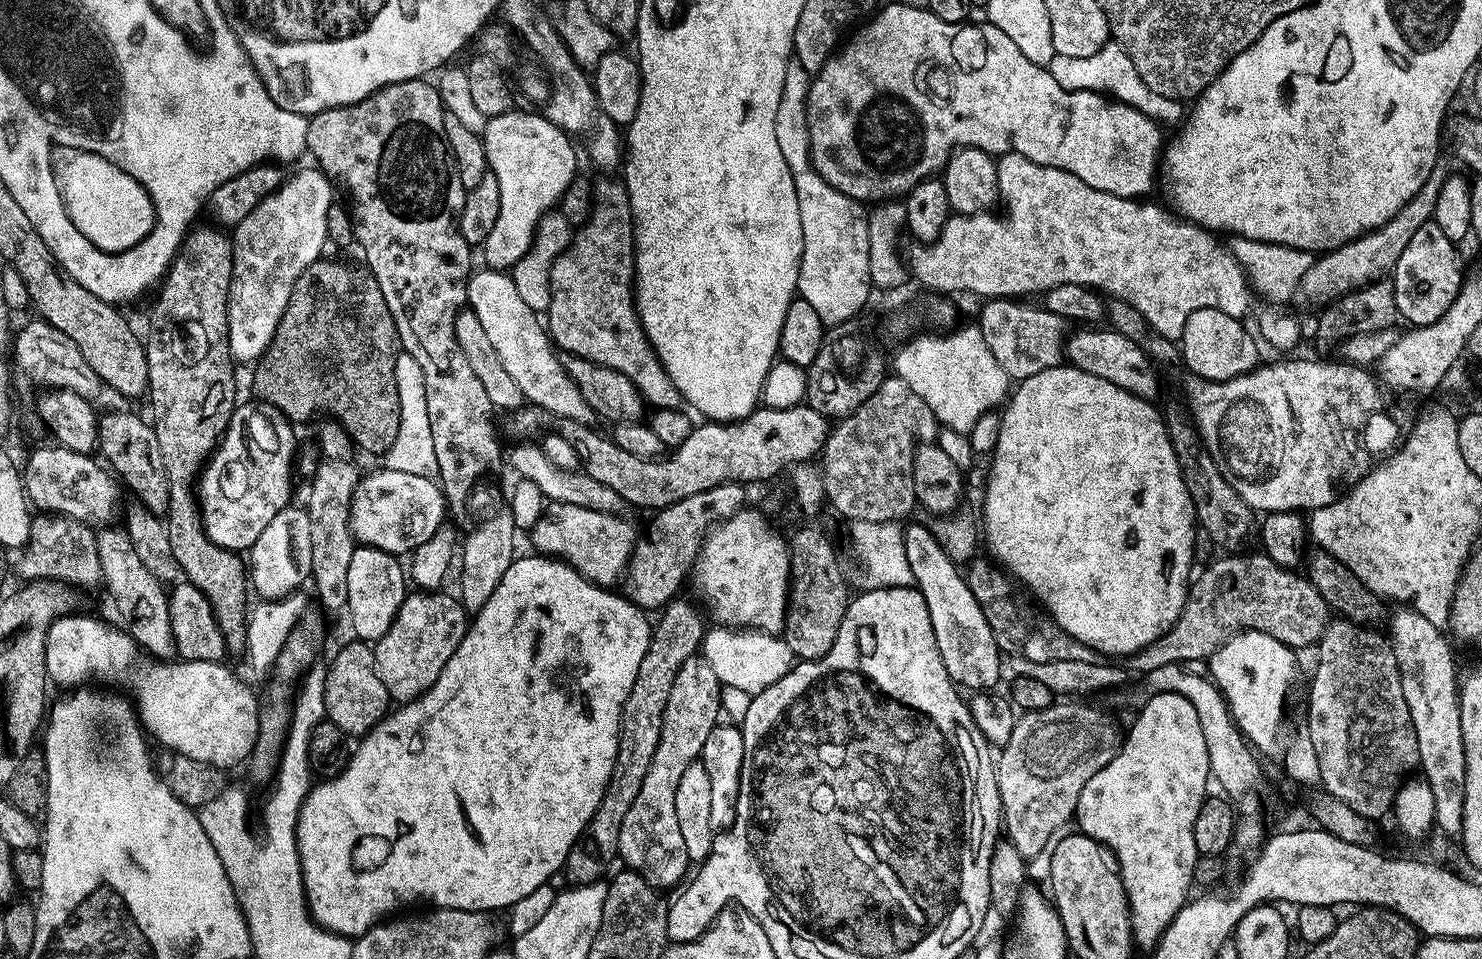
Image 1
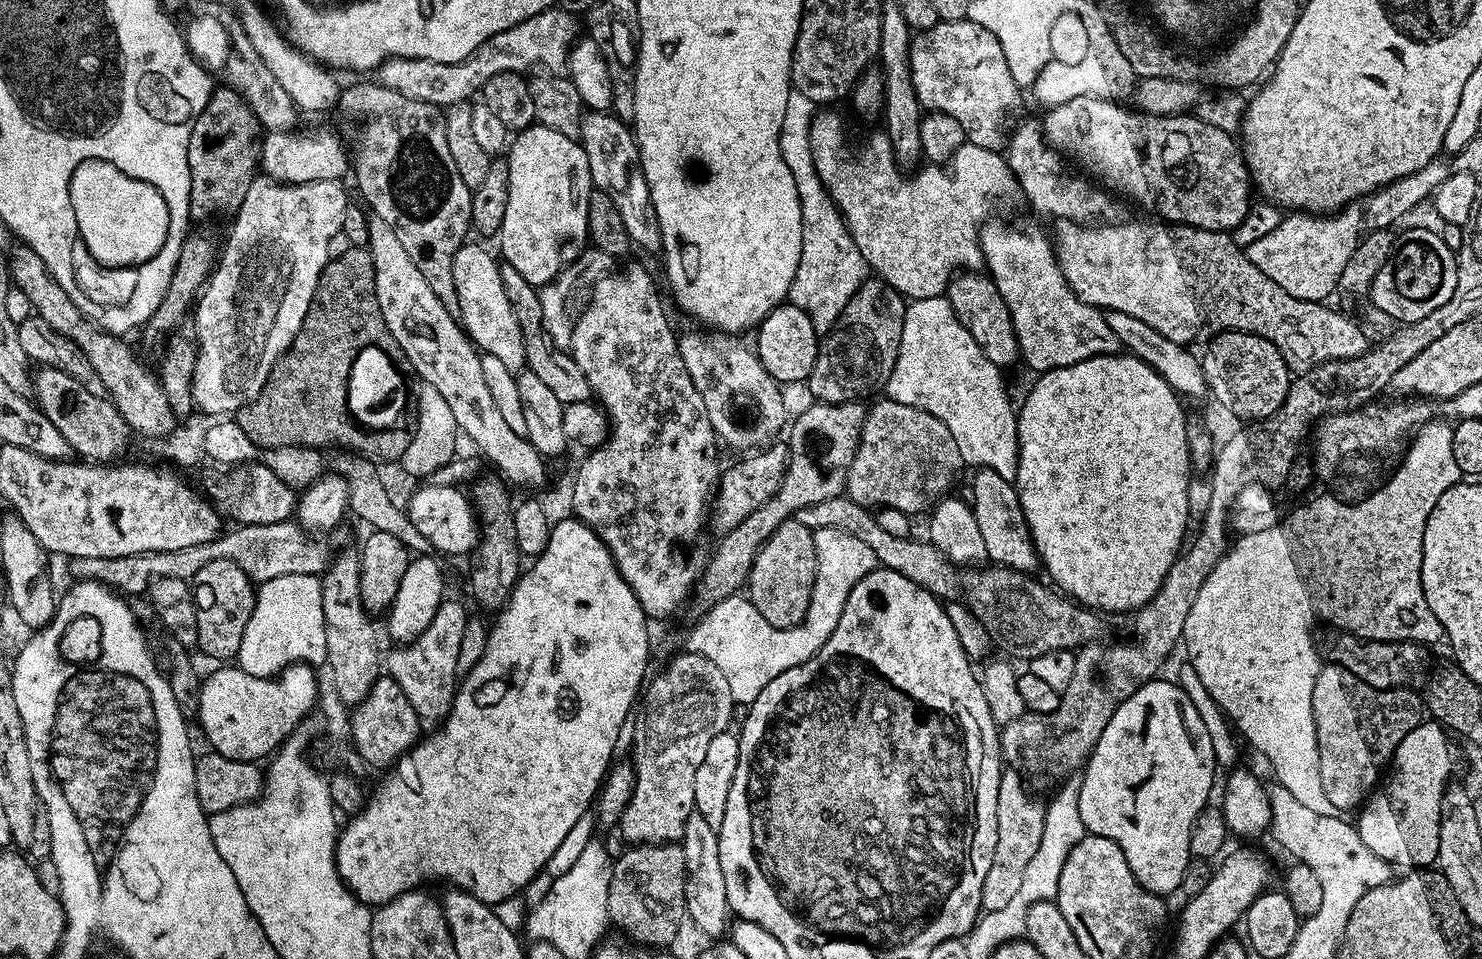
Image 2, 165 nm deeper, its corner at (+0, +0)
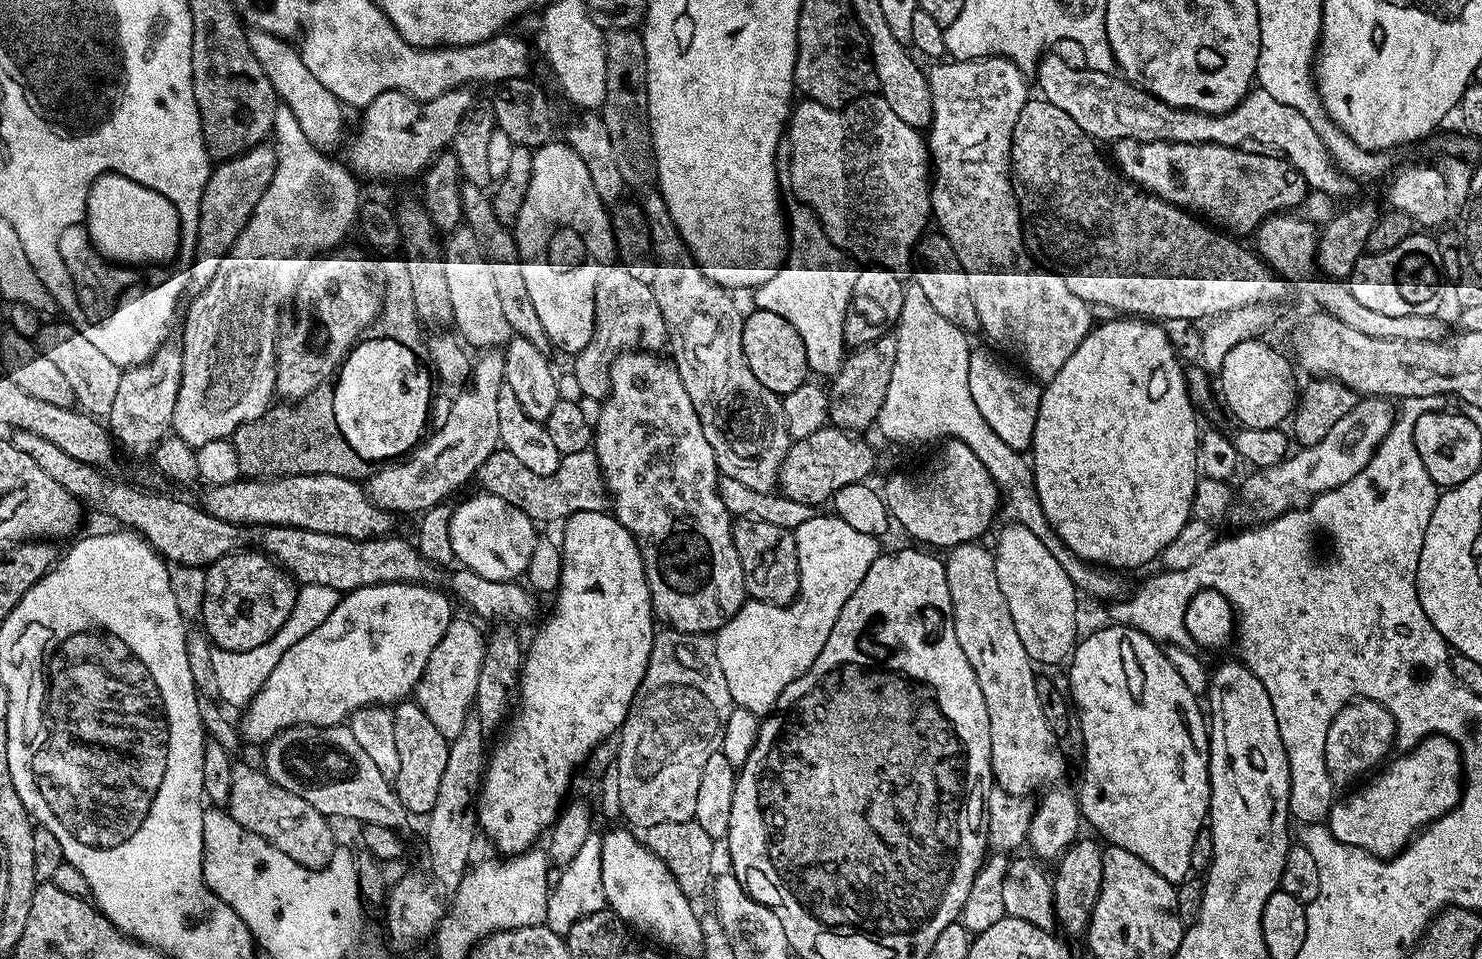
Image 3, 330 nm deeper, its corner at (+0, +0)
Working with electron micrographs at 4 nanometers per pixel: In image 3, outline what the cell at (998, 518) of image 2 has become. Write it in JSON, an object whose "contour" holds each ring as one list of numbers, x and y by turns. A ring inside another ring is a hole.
{"contour":[[1008,522,1005,525,996,536,994,570,998,574,998,587,1002,589,1002,598,1006,598,1010,618,1014,618,1014,630,1018,630,1018,642,1022,642,1033,665,1060,664,1063,660,1065,663,1078,643,1075,628,1075,606,1078,599,1076,587,1070,582,1066,570,1062,570,1062,565,1054,559,1054,554,1046,550,1042,538,1038,538,1021,524]]}

